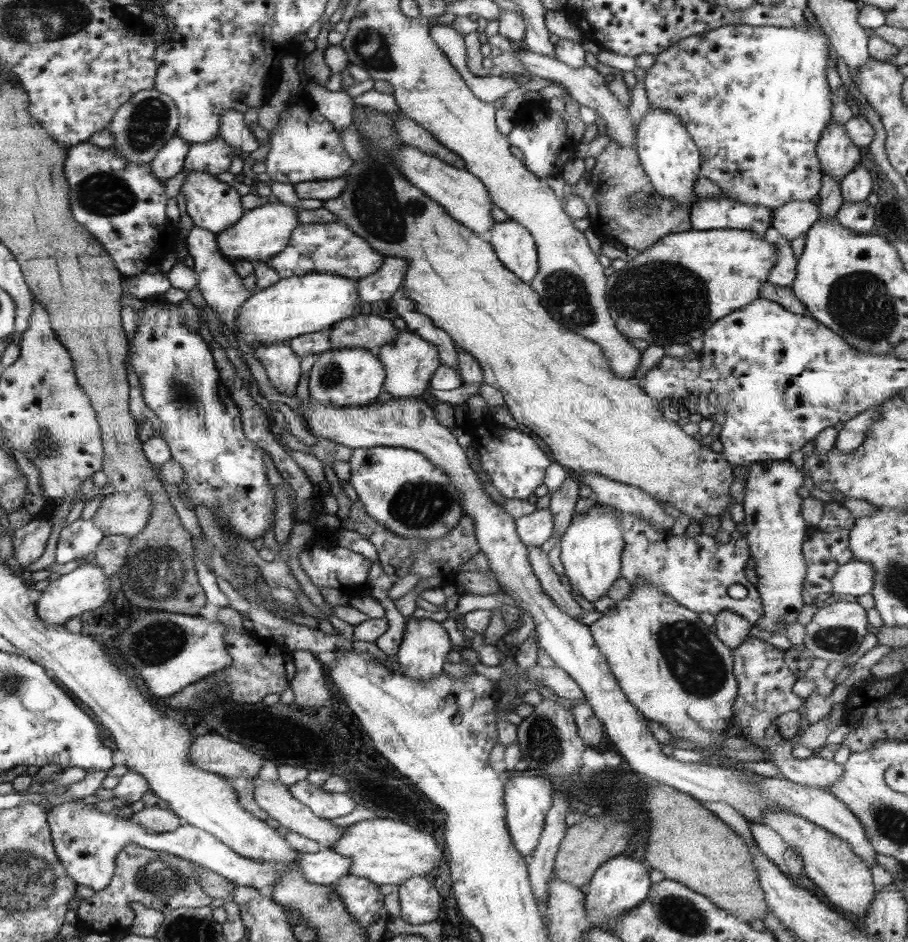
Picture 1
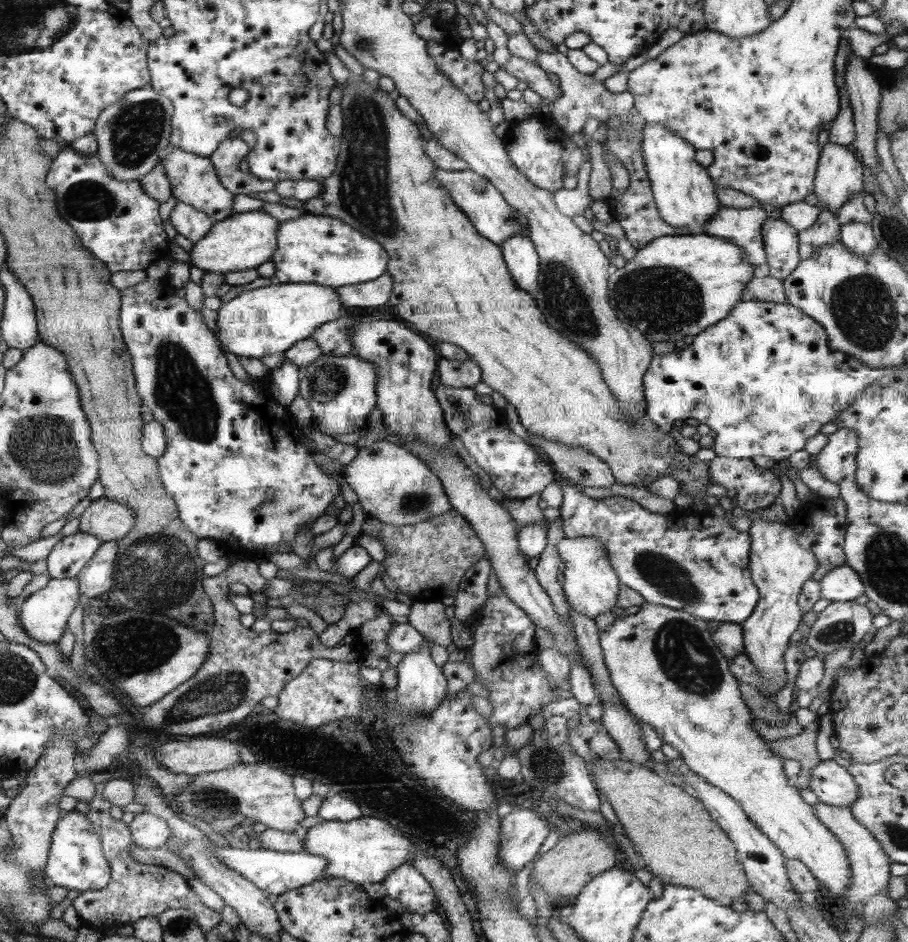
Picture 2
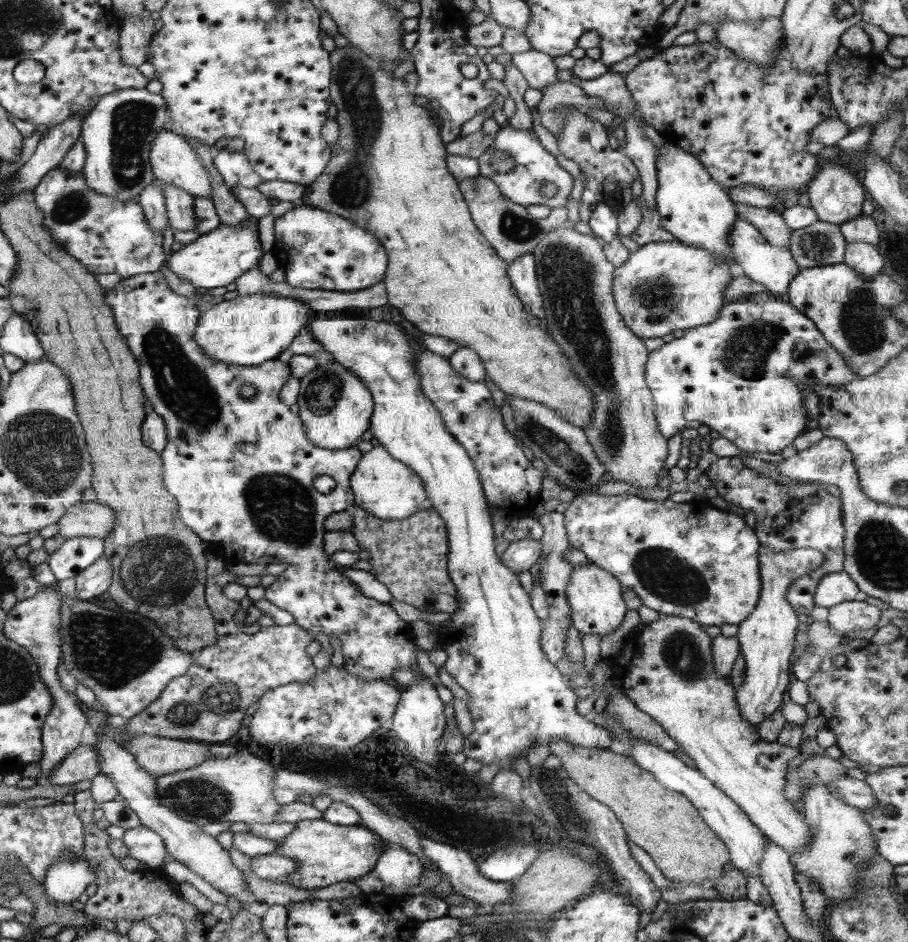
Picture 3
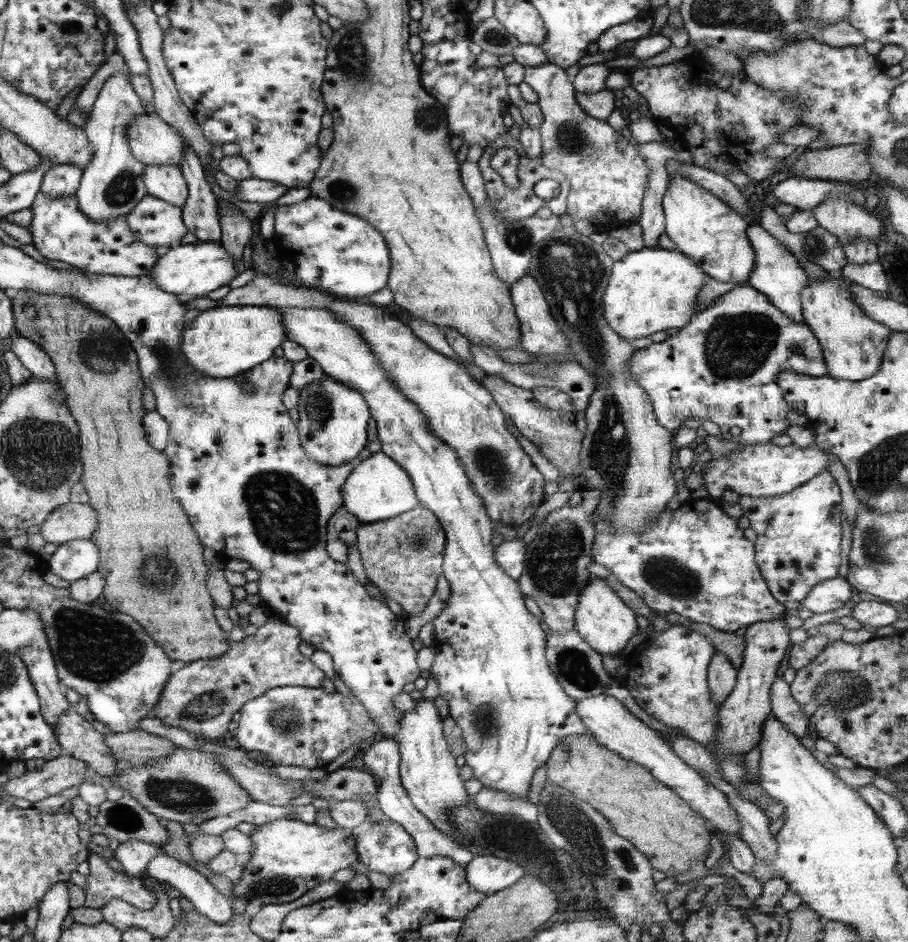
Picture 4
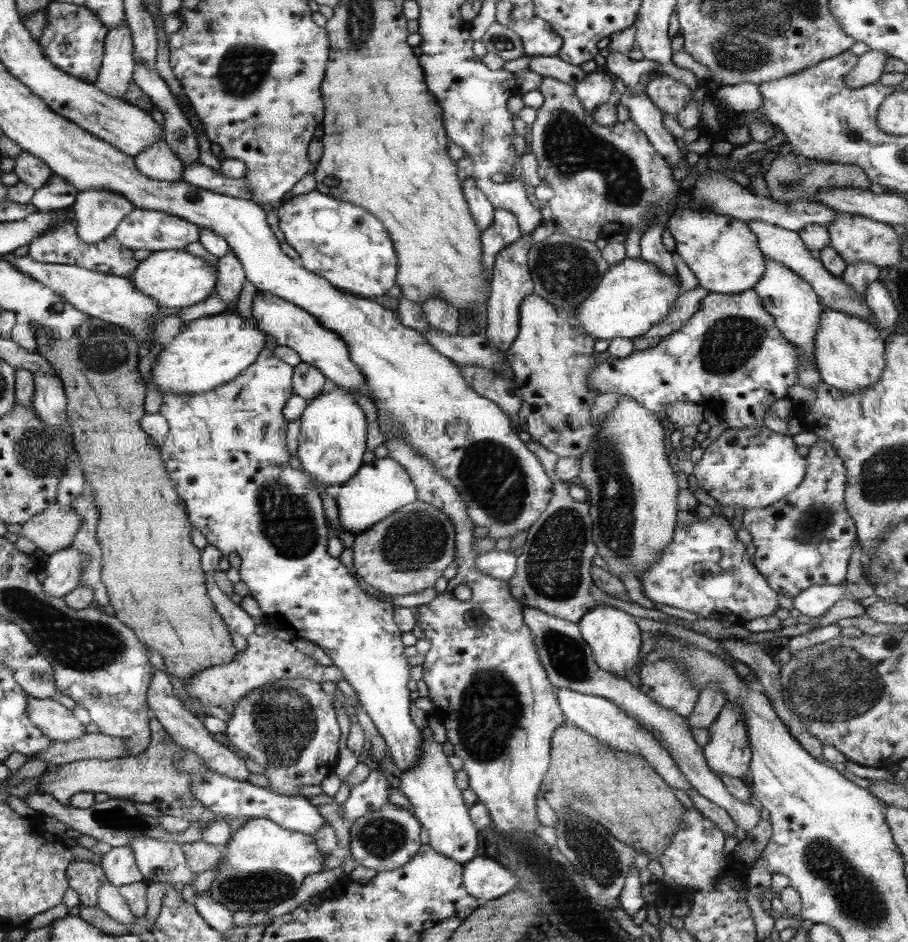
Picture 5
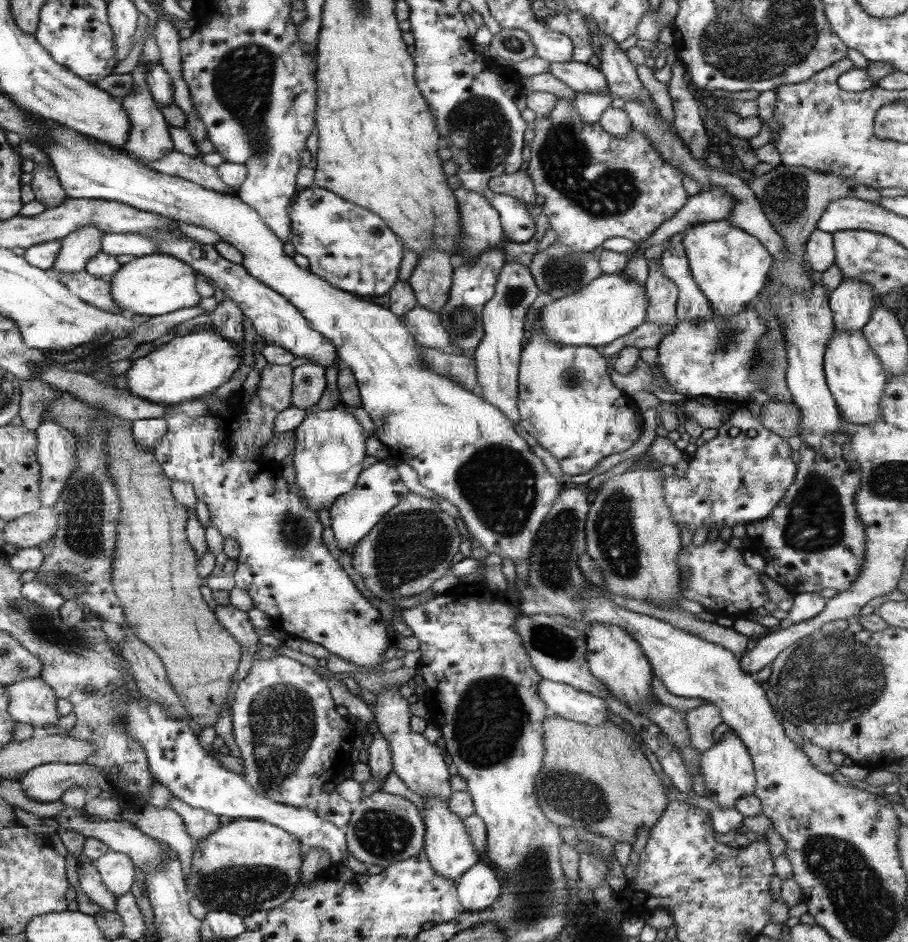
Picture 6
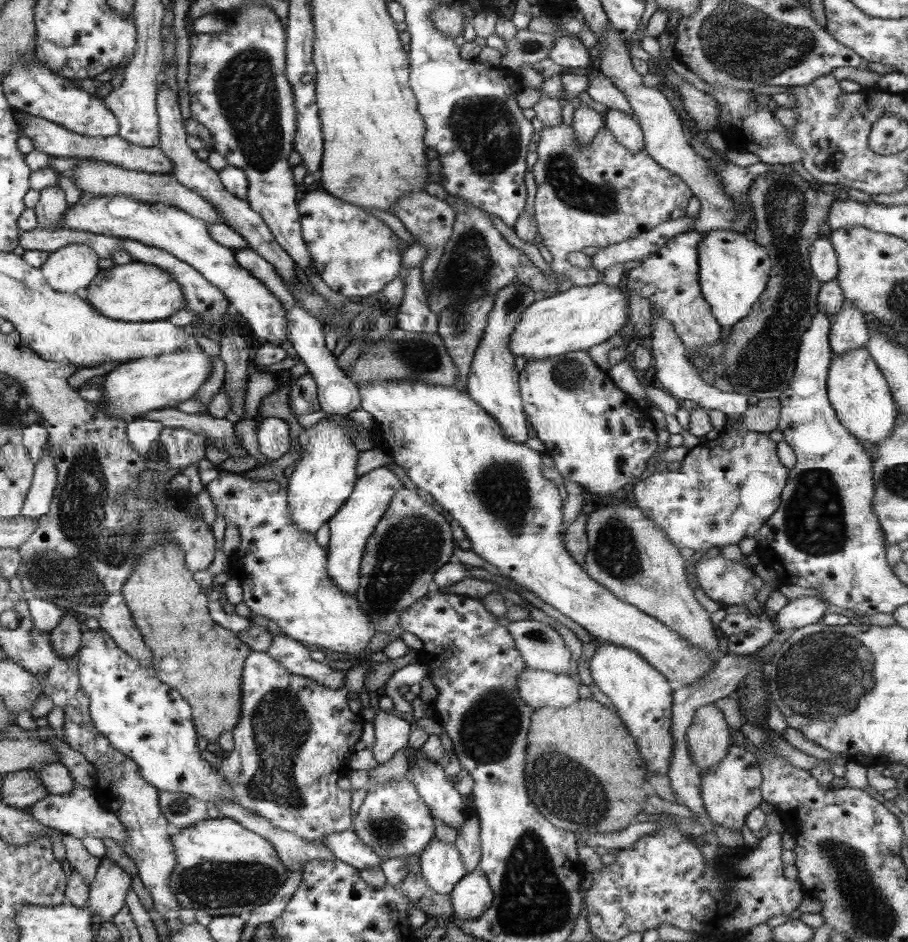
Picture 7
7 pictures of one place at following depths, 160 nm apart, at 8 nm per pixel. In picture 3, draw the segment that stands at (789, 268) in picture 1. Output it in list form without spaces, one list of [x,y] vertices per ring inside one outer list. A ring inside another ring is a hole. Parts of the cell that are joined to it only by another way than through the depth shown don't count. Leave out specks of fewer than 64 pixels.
[[[734,202],[738,217],[748,219],[772,245],[788,248],[792,229],[786,224],[782,212],[770,208],[756,208]]]

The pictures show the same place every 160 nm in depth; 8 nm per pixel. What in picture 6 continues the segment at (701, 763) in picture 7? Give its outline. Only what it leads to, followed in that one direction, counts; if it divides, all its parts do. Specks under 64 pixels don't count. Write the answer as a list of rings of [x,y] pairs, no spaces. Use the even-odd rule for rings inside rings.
[[[704,704],[688,709],[685,721],[690,733],[692,744],[701,752],[708,750],[714,743],[712,731],[722,724],[723,717],[716,705]]]

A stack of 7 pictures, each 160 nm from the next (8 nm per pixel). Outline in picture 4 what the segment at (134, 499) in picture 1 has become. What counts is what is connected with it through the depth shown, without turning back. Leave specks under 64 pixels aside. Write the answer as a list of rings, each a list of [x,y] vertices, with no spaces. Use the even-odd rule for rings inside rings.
[[[68,502],[40,525],[46,542],[64,544],[76,539],[91,539],[99,527],[99,515],[88,503]]]

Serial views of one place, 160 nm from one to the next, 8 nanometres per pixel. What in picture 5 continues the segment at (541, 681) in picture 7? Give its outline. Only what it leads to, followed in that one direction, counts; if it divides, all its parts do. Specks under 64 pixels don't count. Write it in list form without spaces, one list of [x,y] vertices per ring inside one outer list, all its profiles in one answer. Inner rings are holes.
[[[568,688],[557,690],[560,708],[565,714],[565,724],[576,726],[584,730],[598,742],[608,745],[612,750],[621,750],[628,754],[637,754],[648,761],[648,764],[671,786],[674,790],[687,792],[693,788],[689,780],[681,773],[676,761],[670,756],[666,748],[658,742],[658,739],[645,726],[642,726],[635,718],[628,716],[620,707],[608,698],[596,695],[582,694]]]

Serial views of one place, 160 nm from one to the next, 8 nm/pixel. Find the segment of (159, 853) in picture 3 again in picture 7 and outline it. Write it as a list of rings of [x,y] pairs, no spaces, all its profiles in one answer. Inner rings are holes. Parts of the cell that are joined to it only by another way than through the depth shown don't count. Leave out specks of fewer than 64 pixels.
[[[102,858],[96,877],[90,885],[90,896],[86,905],[92,912],[91,916],[98,916],[102,923],[112,921],[115,914],[127,906],[125,898],[132,885],[132,877],[112,859]]]

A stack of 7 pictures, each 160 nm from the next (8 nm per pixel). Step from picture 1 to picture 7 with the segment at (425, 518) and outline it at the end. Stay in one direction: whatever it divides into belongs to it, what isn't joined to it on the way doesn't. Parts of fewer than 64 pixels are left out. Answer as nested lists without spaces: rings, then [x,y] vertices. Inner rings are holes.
[[[386,467],[371,470],[357,478],[350,498],[344,502],[344,506],[341,506],[332,519],[328,520],[327,573],[341,591],[354,595],[358,590],[361,560],[367,538],[370,538],[376,530],[396,491],[403,488],[404,483],[392,470]]]

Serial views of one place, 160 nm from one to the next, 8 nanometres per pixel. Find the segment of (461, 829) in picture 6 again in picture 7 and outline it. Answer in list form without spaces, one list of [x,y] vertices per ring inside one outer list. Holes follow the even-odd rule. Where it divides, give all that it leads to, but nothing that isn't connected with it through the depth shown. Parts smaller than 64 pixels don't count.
[[[434,837],[419,855],[420,874],[436,894],[450,894],[466,876],[462,856],[455,843]]]

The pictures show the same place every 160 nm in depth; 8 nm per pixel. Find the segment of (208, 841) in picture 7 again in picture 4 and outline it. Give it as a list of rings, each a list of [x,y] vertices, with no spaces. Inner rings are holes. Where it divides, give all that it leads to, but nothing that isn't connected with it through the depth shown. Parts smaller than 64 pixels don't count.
[[[296,819],[275,820],[261,824],[250,835],[252,856],[243,866],[238,882],[234,881],[232,895],[237,900],[286,904],[301,898],[322,882],[328,882],[339,870],[358,861],[355,836],[346,834],[341,827],[327,829],[315,822],[308,824]]]

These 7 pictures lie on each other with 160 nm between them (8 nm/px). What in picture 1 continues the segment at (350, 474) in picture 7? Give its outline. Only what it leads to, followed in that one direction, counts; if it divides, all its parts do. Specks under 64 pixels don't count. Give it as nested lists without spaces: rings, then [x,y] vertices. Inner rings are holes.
[[[362,347],[334,348],[317,356],[310,371],[308,389],[310,397],[328,406],[362,408],[377,401],[383,392],[384,365],[370,350]]]

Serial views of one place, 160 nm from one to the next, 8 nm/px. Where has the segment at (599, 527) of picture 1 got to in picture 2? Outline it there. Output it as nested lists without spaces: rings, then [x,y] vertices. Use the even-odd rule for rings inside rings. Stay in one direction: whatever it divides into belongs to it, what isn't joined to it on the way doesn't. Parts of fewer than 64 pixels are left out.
[[[596,537],[568,538],[557,542],[557,551],[565,562],[563,591],[567,602],[578,612],[596,618],[599,614],[610,612],[617,604],[619,593],[618,575],[608,558],[604,543]]]

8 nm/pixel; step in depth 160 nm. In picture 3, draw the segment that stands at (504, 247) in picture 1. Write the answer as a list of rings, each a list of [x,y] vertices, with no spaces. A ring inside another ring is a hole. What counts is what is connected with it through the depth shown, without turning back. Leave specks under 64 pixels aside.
[[[533,253],[523,254],[507,265],[507,275],[524,308],[536,318],[544,320],[542,293],[539,289],[535,256]]]

